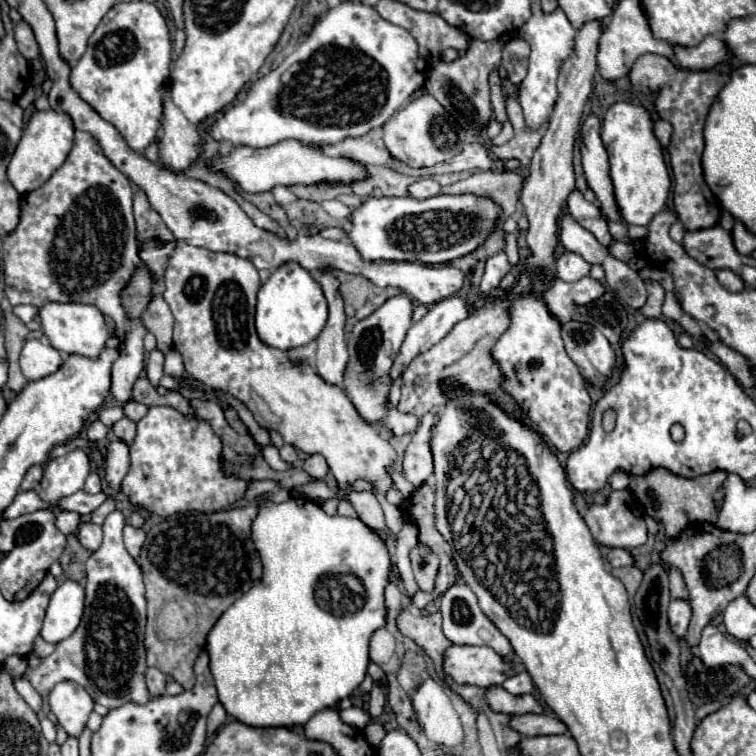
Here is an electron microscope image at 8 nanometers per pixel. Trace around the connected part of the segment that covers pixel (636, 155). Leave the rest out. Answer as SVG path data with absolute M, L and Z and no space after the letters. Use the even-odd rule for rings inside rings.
M614 103L602 121L602 141L606 145L606 151L610 155L610 177L614 183L614 197L618 203L618 209L622 213L622 221L626 225L648 225L656 213L660 213L666 207L666 199L670 193L670 175L664 161L664 153L660 147L658 137L654 135L654 119L652 113L642 105L632 103Z

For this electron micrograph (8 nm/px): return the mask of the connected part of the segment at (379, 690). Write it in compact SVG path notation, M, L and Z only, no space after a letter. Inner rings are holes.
M374 681L372 691L370 691L370 701L368 701L368 705L370 705L370 709L368 709L368 711L370 711L372 719L376 719L376 717L382 713L384 703L386 703L386 689L384 689L384 685L382 685L382 683Z

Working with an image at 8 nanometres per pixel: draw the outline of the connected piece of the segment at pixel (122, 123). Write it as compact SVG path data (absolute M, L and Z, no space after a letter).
M130 1L116 3L100 21L96 31L88 39L88 49L82 59L72 67L70 85L86 101L104 121L116 127L116 131L126 139L132 151L144 151L158 133L162 103L160 95L164 93L164 85L170 73L170 35L164 17L160 11L148 1Z

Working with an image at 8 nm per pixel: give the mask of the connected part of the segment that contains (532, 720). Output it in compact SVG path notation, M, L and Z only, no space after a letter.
M516 715L510 721L512 729L520 731L522 735L534 737L534 735L560 735L568 733L568 727L556 717L556 715Z

